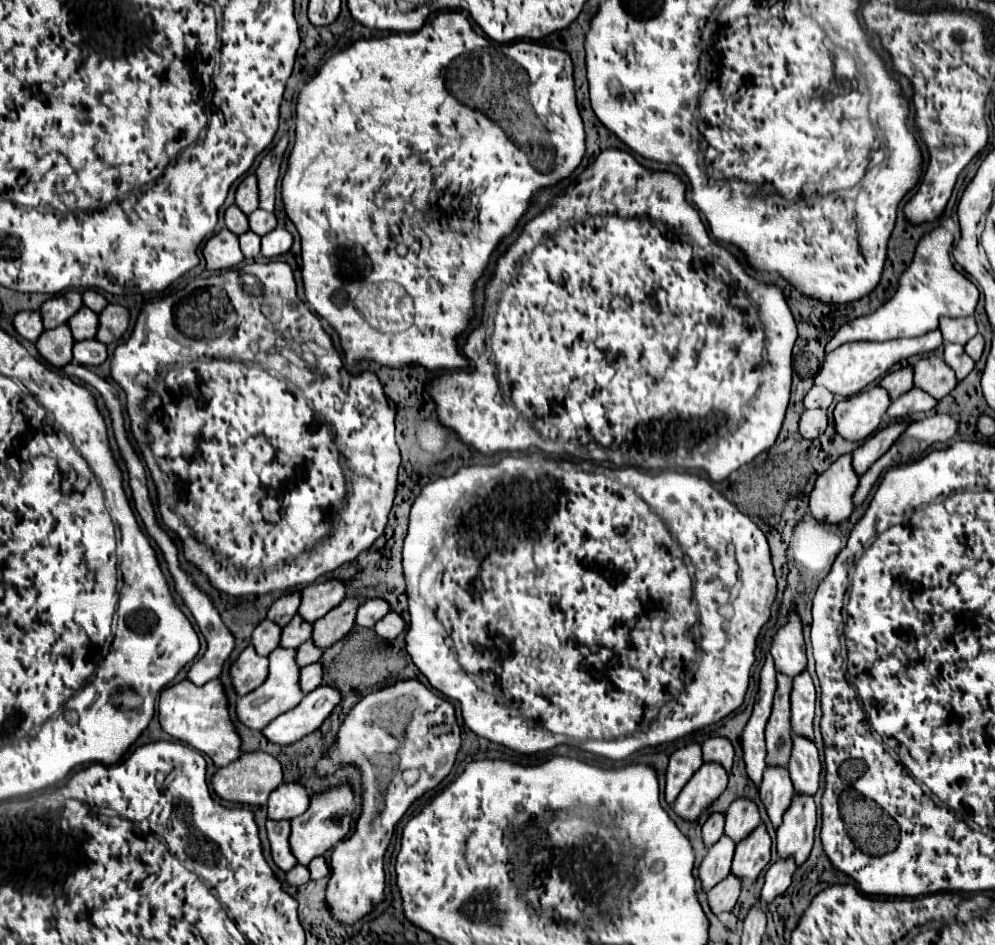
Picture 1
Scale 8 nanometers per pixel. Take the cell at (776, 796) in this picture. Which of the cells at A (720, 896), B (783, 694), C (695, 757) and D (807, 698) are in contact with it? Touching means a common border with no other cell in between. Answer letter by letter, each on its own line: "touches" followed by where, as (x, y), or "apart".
A: apart
B: touches (777, 764)
C: apart
D: apart

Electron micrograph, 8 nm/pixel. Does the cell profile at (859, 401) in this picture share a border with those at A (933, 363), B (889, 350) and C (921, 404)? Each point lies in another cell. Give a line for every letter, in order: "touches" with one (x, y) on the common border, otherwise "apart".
A: apart
B: touches (855, 394)
C: touches (888, 408)

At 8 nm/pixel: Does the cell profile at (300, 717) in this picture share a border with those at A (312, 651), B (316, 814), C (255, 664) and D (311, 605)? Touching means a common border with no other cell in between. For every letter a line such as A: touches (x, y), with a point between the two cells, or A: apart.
A: apart
B: apart
C: apart
D: apart

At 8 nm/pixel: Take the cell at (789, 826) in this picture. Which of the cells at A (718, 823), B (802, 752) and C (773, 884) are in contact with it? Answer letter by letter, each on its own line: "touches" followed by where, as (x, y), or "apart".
A: apart
B: touches (804, 794)
C: touches (791, 857)

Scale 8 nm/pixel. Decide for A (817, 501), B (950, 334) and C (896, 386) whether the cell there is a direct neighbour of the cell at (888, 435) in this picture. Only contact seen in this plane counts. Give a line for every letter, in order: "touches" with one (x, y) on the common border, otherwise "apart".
A: touches (854, 466)
B: apart
C: apart

